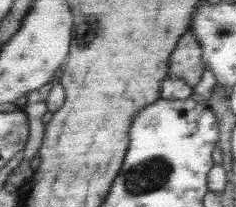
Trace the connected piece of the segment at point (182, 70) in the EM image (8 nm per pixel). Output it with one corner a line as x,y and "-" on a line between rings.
191,31
183,34
178,44
179,51
170,55
169,75
182,79
193,88
203,73
202,45

